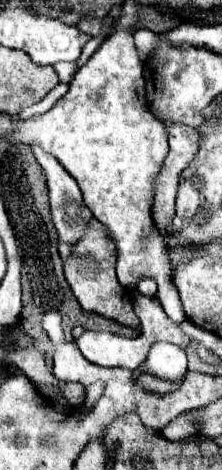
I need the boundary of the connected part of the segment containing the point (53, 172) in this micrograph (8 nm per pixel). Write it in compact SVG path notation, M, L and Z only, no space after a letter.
M54 156L36 158L36 160L48 176L52 218L54 218L60 242L66 242L72 246L86 232L86 226L92 220L92 212L82 200L78 182L62 168L62 164Z

